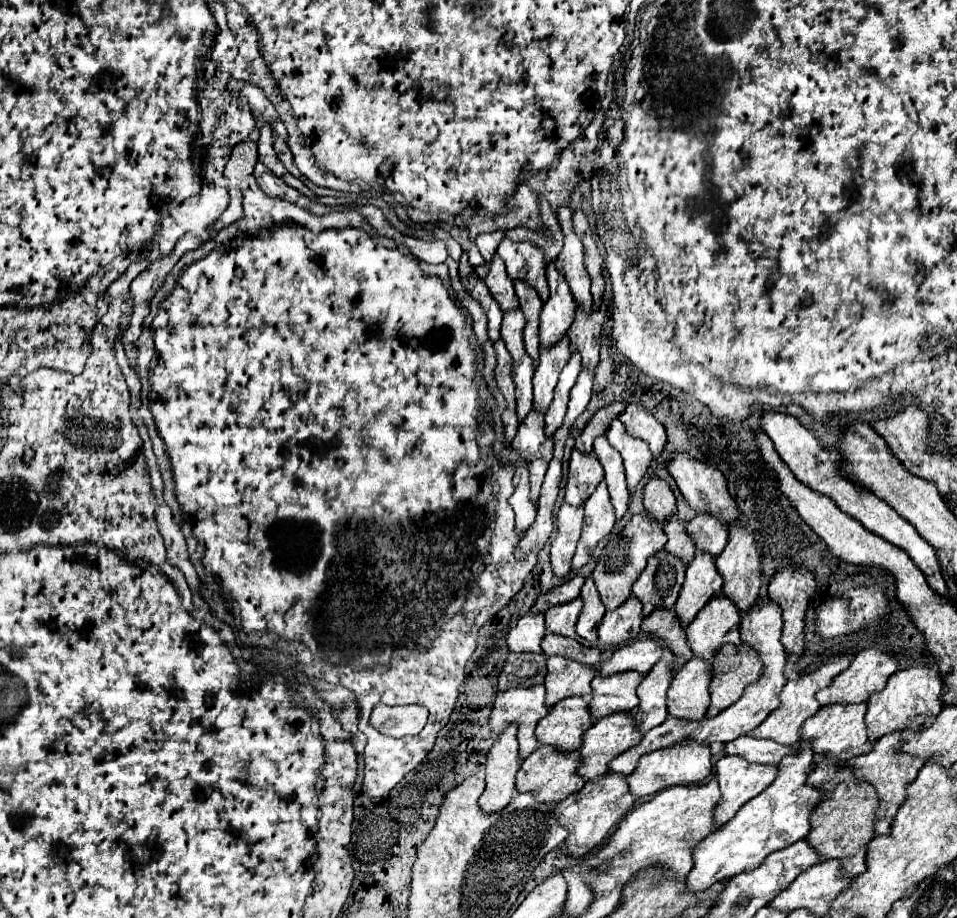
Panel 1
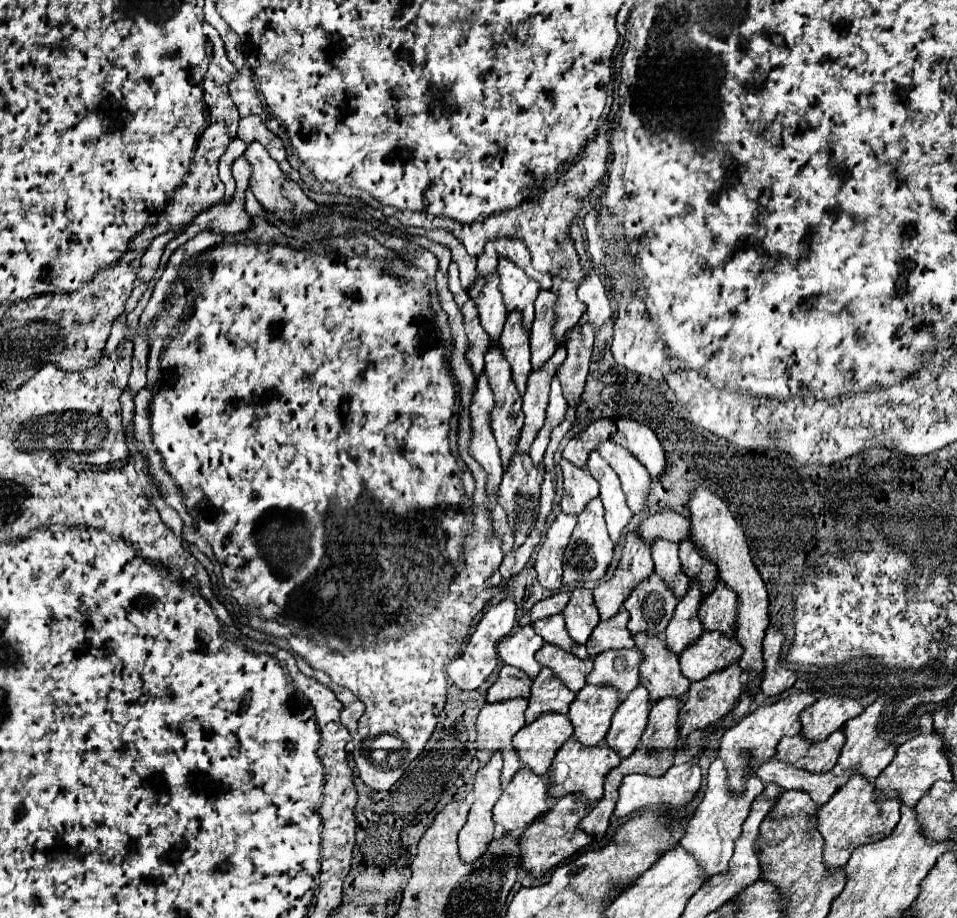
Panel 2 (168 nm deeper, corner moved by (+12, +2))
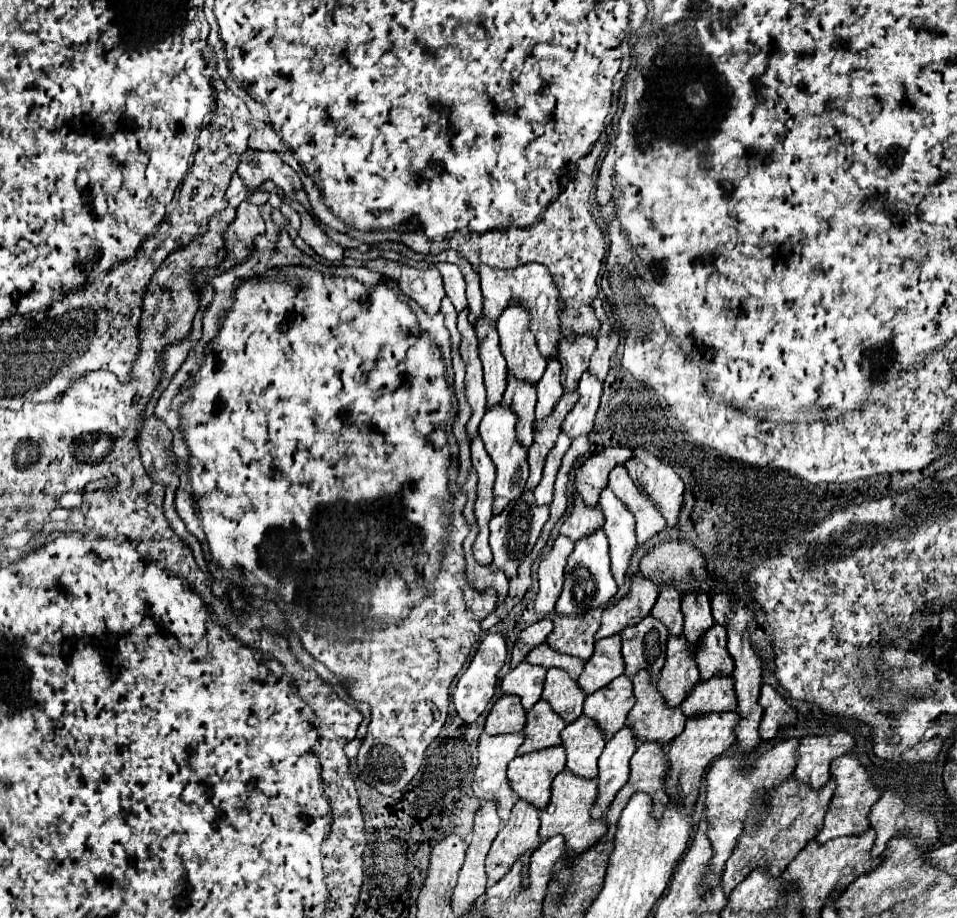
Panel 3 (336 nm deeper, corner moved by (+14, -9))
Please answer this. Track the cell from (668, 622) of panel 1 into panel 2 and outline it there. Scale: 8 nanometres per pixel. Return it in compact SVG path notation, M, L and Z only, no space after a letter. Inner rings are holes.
M649 634L633 636L633 640L635 648L639 648L643 654L643 664L639 666L639 684L649 690L651 702L667 696L685 696L691 682L681 674L679 658L667 650L663 640Z

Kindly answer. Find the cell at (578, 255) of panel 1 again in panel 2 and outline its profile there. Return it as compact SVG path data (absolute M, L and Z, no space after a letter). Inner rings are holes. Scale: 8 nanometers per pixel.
M553 276L553 292L557 294L555 302L555 324L553 324L553 336L557 338L559 346L565 346L567 334L579 324L581 316L587 312L587 306L577 300L577 286L573 282L561 280Z

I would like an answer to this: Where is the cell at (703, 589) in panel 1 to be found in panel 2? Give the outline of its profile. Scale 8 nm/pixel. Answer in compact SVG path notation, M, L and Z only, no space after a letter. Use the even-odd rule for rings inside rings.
M691 582L685 598L679 600L679 604L675 608L675 614L673 614L673 618L671 618L669 626L667 626L667 632L665 632L667 648L673 654L677 654L677 656L689 644L693 644L701 636L701 632L703 632L703 626L701 626L701 622L697 618L699 604L701 604L699 582Z

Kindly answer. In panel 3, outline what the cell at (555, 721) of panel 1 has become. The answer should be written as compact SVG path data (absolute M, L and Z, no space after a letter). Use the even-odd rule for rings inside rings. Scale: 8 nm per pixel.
M561 745L549 747L549 751L535 751L529 755L517 755L507 769L513 791L537 805L545 807L551 797L551 781L565 769L565 749Z

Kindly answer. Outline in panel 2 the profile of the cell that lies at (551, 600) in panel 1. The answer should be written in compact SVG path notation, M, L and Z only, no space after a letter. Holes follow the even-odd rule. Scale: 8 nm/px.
M559 592L559 594L551 596L551 598L545 598L545 600L537 602L537 604L519 620L519 624L521 624L521 626L527 626L529 622L537 622L537 620L543 620L543 618L561 614L563 608L565 608L567 602L569 602L569 596L571 596L569 592Z

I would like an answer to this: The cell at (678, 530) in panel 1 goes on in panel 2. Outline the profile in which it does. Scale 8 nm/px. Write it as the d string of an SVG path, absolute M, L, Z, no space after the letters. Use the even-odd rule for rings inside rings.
M657 540L651 546L655 572L661 576L661 580L673 590L675 598L681 600L689 588L689 578L681 570L681 562L677 556L677 544L667 540Z

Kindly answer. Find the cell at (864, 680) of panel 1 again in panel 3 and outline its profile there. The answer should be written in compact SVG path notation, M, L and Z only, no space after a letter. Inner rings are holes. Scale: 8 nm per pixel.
M835 731L831 735L809 735L799 743L799 761L795 777L819 789L829 779L829 765L835 757L851 751L855 739L849 731Z

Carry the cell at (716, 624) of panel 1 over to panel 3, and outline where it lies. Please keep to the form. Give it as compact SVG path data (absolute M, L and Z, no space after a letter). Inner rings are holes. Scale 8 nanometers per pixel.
M713 675L707 681L699 681L689 689L681 709L687 717L699 715L705 711L729 711L737 707L733 677L731 675Z

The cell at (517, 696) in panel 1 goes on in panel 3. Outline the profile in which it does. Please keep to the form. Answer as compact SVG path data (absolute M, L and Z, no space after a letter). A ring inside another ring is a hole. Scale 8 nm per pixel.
M481 733L479 737L479 765L475 769L475 777L473 777L473 793L479 799L493 799L497 801L497 813L503 821L509 819L511 807L515 805L517 797L513 795L513 789L509 787L509 779L505 775L507 771L507 763L513 759L513 755L517 755L517 749L523 743L523 733L509 733L509 735L485 735Z

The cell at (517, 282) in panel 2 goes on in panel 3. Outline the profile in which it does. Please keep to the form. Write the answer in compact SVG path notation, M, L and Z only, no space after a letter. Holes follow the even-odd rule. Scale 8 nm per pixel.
M509 303L509 307L505 307L505 311L501 313L501 317L497 321L497 331L499 331L499 337L501 337L501 353L507 359L509 371L517 379L537 383L541 379L543 371L545 371L547 361L537 349L537 341L535 341L535 335L531 333L531 329L529 329L529 323L531 323L529 311L525 311L525 307L521 307L521 303Z

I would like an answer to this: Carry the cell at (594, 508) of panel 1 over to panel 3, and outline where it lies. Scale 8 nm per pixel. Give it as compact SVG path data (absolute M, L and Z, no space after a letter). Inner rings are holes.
M597 529L593 531L593 535L585 535L585 539L579 539L575 543L575 549L565 565L565 583L555 611L561 615L585 615L589 611L601 609L615 593L617 583L609 571L607 535L603 529Z

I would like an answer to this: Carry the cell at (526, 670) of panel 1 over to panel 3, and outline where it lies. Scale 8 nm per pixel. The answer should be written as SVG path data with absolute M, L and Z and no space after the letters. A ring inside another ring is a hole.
M501 695L495 705L491 707L485 733L499 735L499 733L513 733L525 727L525 709L521 707L521 699L517 695Z

